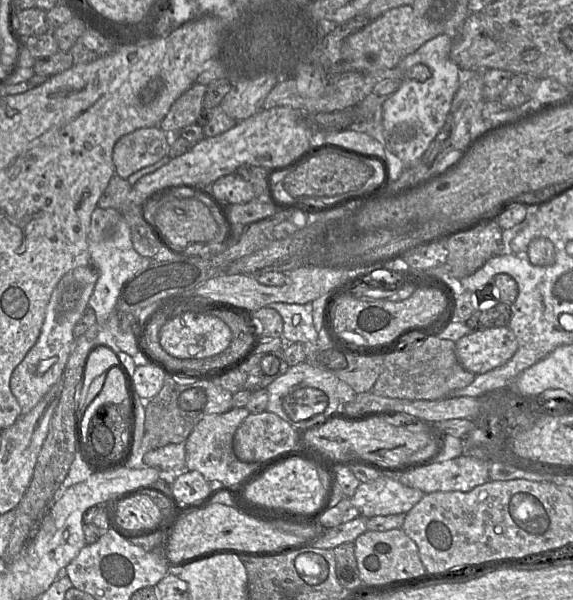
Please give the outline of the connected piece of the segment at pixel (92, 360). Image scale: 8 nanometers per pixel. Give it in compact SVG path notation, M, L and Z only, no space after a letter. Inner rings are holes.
M105 346L95 347L90 352L85 363L83 379L75 392L75 405L78 408L82 407L91 382L103 372L116 366L118 362L120 361L117 355Z

